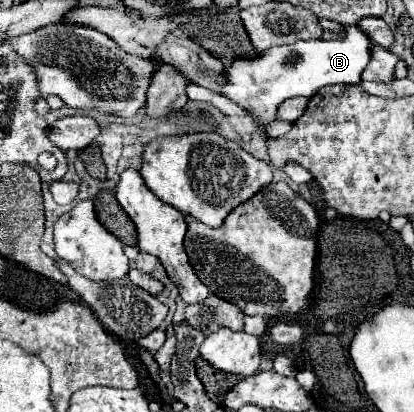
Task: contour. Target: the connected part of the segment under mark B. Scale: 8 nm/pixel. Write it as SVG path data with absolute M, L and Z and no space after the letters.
M349 26L345 30L343 40L299 40L287 46L271 46L269 50L257 54L255 58L235 58L231 60L231 64L225 64L223 76L227 82L221 90L221 96L241 106L253 118L257 126L257 134L261 134L263 138L269 138L267 130L273 122L277 122L277 110L287 98L295 98L295 96L311 98L313 94L317 94L317 90L321 90L323 86L331 86L331 84L359 84L361 70L369 62L369 48L371 48L369 38L357 26Z

